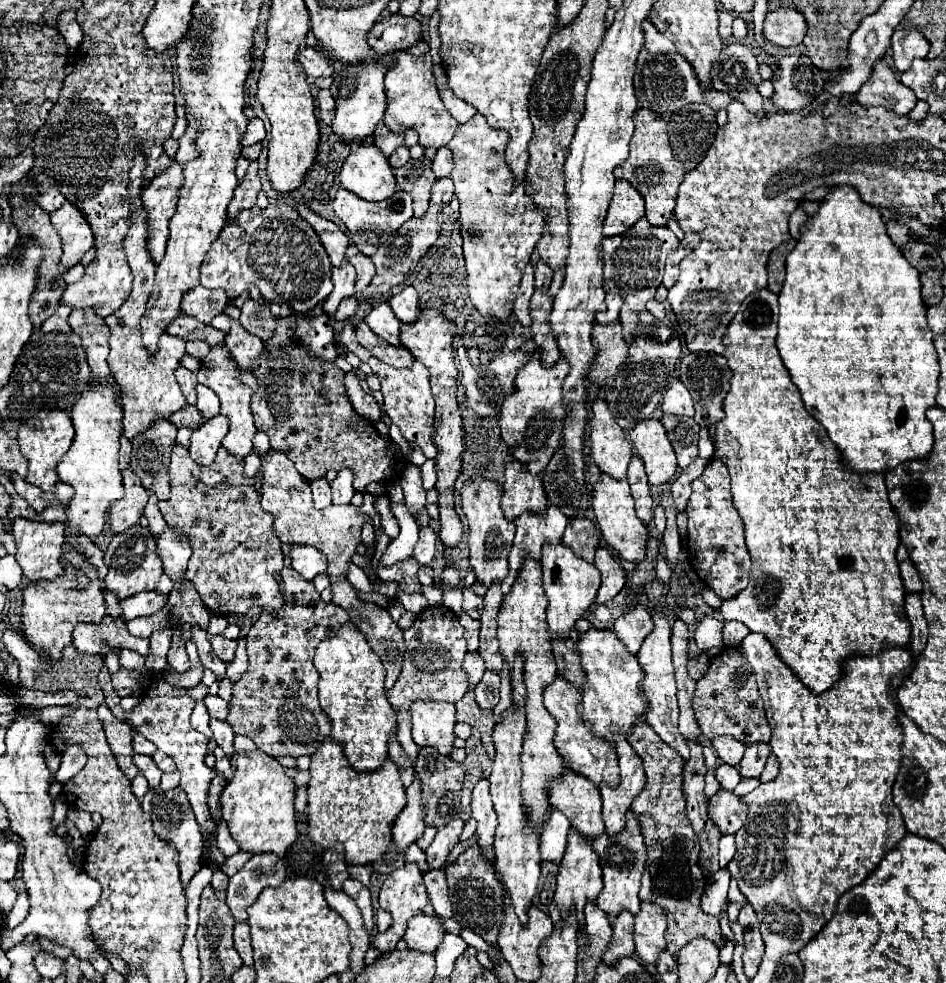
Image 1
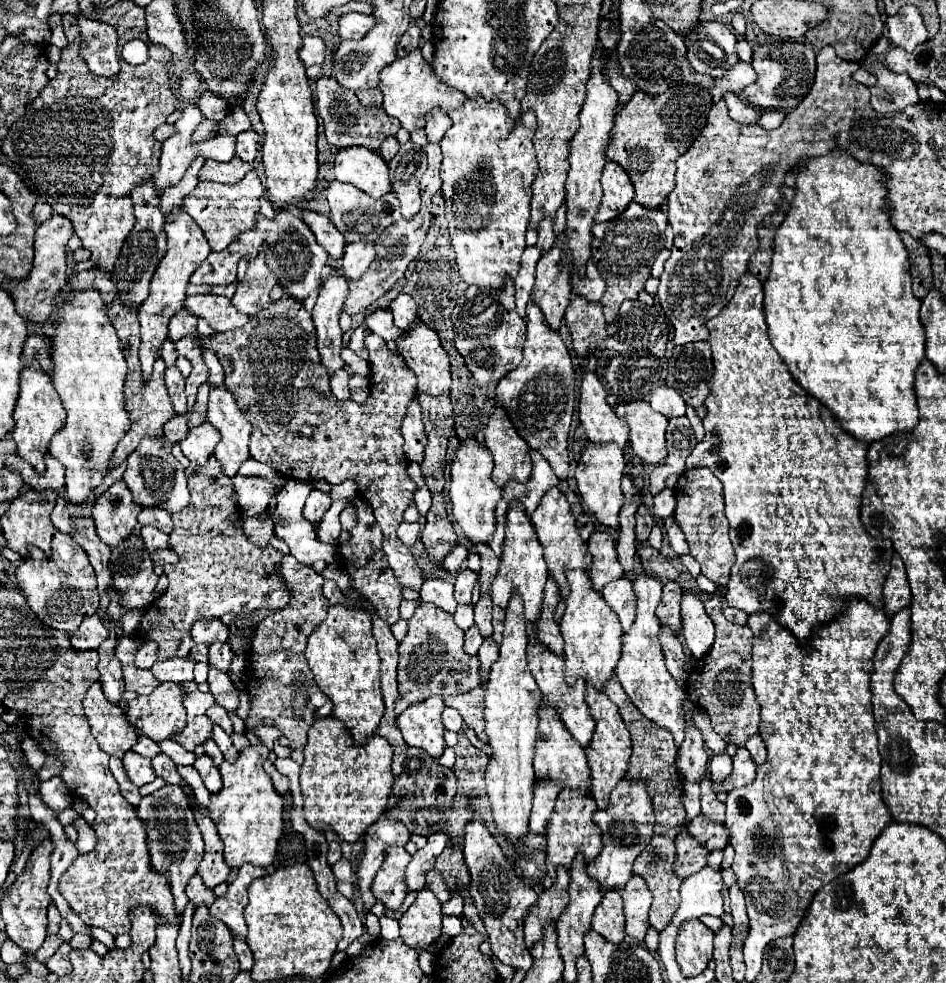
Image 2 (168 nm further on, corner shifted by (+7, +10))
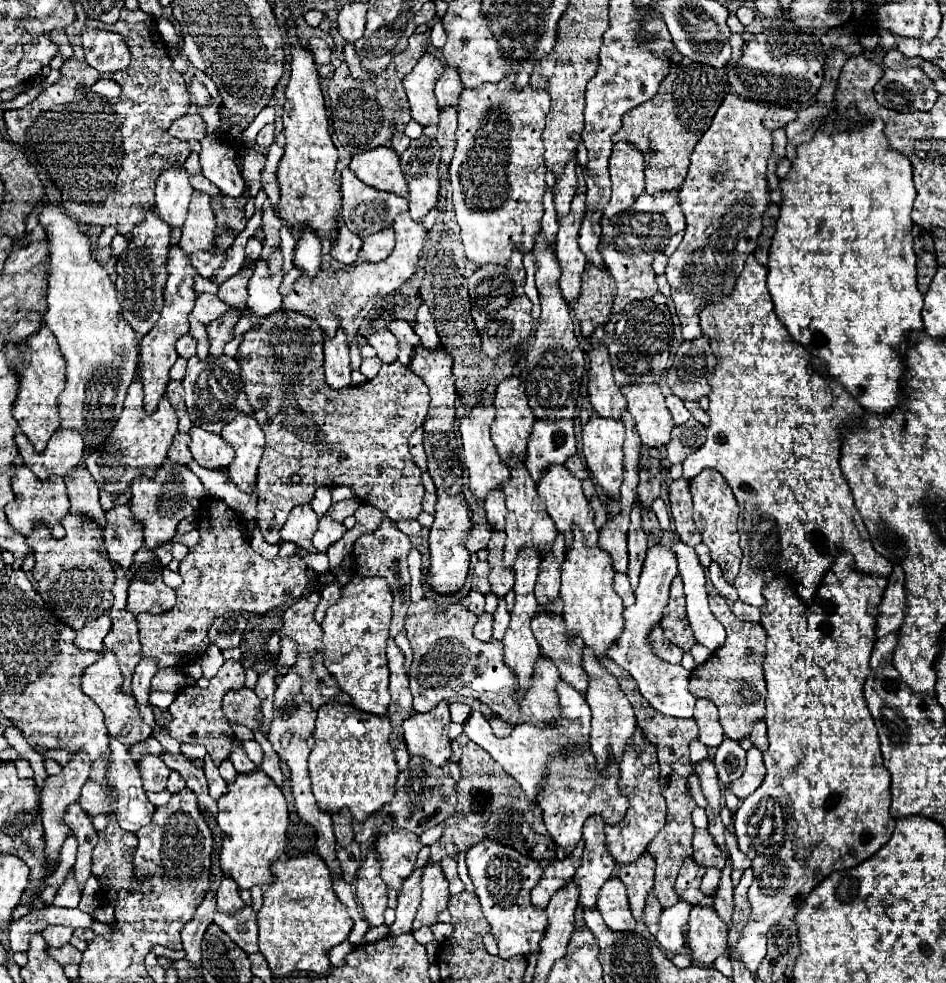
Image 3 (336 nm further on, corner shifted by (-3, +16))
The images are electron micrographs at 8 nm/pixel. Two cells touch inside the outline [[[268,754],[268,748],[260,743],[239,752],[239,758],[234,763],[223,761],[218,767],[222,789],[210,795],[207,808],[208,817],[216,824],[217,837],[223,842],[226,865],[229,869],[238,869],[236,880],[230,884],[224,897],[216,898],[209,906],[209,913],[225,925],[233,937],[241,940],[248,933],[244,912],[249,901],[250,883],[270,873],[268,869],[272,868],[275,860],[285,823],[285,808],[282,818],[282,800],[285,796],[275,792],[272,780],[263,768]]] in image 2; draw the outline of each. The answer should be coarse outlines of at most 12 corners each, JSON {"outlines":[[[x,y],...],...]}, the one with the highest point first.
{"outlines":[[[260,743],[218,767],[210,795],[229,869],[270,869],[285,796]],[[243,865],[209,913],[244,940],[249,886],[270,870]]]}

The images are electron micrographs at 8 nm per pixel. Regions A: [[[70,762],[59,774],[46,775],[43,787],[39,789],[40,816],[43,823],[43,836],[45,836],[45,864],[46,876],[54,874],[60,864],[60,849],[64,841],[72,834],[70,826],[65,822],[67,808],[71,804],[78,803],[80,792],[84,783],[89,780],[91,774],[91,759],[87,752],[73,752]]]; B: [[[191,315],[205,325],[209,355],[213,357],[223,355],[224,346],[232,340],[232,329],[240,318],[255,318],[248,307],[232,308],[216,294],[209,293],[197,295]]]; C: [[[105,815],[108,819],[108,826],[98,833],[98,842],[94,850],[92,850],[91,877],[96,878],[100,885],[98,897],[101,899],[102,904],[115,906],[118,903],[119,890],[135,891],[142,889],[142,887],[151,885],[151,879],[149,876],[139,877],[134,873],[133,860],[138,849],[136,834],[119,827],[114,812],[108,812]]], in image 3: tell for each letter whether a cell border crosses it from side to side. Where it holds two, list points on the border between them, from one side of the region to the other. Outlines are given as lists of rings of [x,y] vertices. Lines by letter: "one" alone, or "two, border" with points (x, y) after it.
A: one
B: two, border (239, 318), (231, 310), (220, 319), (214, 319), (205, 325)
C: one

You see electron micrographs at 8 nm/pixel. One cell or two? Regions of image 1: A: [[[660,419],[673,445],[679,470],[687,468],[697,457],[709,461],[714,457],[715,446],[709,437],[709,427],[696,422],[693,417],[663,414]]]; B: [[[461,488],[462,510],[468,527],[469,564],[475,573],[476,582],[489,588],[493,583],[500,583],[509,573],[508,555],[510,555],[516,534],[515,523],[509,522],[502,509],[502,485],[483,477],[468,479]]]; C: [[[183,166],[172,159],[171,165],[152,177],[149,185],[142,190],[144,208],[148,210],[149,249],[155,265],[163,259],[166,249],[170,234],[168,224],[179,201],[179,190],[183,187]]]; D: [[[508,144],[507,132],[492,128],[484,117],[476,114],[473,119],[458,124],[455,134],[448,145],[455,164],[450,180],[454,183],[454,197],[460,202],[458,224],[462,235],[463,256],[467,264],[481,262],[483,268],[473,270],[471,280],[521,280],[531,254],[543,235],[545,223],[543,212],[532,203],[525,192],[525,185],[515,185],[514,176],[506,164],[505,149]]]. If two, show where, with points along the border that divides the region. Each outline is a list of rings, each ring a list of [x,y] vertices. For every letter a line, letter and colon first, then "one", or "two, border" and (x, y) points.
A: two, border (702, 427), (699, 430), (697, 441), (698, 456)
B: one
C: one
D: one

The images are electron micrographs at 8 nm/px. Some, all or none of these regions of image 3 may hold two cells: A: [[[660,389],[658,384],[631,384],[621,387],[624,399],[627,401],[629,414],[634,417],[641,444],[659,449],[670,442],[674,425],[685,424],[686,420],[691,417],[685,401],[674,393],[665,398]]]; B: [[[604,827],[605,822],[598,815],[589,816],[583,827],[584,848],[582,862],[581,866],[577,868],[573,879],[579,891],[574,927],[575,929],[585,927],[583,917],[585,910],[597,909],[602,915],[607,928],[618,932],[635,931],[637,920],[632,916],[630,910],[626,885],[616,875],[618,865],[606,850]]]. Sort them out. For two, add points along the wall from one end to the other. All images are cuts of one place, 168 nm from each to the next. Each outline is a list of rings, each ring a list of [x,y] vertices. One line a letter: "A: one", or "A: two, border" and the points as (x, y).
A: two, border (665, 398), (665, 406), (675, 424)
B: two, border (615, 874), (599, 889), (596, 908)

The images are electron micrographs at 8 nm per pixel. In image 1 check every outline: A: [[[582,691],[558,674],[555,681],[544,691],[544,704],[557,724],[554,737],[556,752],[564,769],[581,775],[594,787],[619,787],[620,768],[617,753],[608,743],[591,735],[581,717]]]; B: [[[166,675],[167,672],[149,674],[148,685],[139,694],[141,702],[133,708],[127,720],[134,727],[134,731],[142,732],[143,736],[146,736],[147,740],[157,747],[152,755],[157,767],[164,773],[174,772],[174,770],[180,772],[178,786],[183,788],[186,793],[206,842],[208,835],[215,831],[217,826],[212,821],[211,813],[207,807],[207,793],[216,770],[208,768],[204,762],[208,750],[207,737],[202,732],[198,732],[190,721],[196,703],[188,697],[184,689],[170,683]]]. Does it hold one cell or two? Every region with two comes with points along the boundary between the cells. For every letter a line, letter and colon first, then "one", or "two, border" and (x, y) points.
A: one
B: two, border (157, 749), (165, 753), (174, 762), (176, 769)

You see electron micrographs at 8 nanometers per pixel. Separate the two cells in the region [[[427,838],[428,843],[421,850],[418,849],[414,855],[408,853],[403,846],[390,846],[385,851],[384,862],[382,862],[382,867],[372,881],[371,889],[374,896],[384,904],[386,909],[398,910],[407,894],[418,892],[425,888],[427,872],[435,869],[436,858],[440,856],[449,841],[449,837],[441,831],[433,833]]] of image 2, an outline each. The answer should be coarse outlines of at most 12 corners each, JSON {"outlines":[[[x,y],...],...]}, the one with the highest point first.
{"outlines":[[[441,831],[412,855],[406,866],[407,894],[425,888],[427,872],[435,869],[449,841]],[[390,846],[372,881],[386,909],[398,910],[407,896],[406,866],[412,855]]]}

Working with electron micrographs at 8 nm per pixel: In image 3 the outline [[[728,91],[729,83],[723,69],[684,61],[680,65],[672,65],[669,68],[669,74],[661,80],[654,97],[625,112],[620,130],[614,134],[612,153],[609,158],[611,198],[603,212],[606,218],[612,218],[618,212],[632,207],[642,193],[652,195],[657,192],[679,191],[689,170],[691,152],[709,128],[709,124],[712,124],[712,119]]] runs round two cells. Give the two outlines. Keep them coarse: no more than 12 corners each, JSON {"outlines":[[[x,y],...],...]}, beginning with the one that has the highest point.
{"outlines":[[[684,61],[625,112],[613,143],[644,159],[645,193],[679,191],[729,91]],[[613,143],[612,218],[645,193],[644,159],[633,144]]]}

